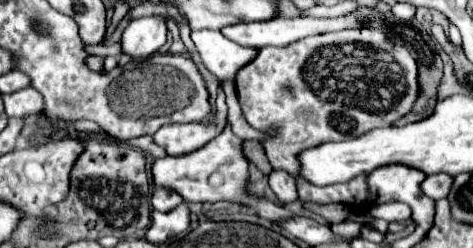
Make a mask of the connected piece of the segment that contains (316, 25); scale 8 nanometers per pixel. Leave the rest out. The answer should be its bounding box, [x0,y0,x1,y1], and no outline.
[221,16,363,48]

